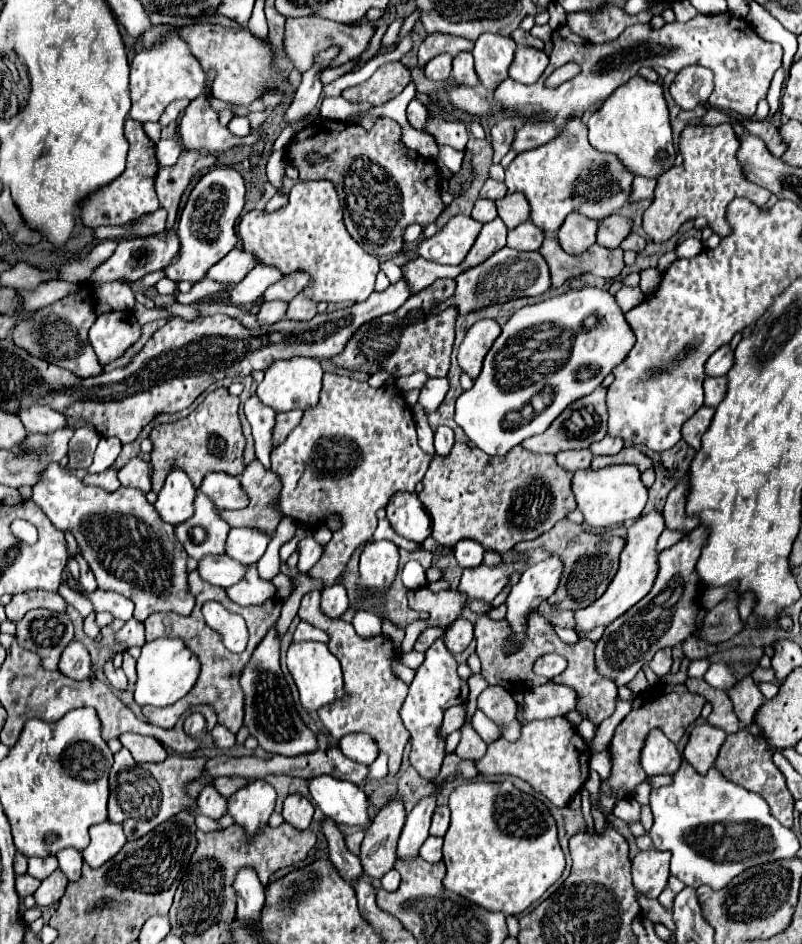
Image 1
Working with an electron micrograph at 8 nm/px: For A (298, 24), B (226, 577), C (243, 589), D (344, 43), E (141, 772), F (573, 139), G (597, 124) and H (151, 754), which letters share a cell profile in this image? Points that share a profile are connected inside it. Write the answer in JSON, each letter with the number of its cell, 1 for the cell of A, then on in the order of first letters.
{"A":1,"B":2,"C":3,"D":1,"E":4,"F":5,"G":6,"H":7}

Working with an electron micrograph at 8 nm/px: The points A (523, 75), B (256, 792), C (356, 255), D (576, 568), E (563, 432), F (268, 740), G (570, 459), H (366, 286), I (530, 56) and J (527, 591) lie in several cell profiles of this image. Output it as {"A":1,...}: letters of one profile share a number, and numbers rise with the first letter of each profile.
{"A":1,"B":2,"C":3,"D":4,"E":5,"F":6,"G":7,"H":3,"I":1,"J":8}

